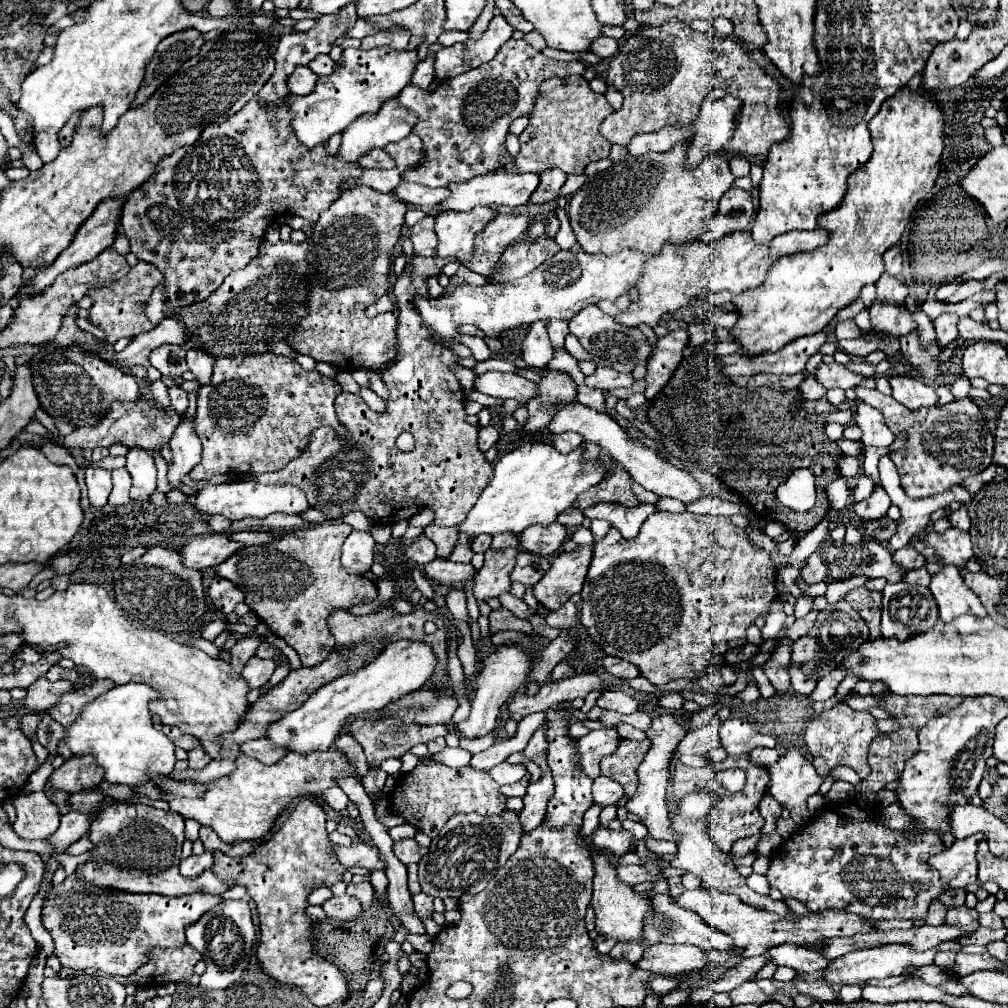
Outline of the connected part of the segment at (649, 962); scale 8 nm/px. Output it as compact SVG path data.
M656 943L644 951L644 957L638 967L662 977L680 979L686 973L704 971L708 967L708 955L704 949L692 945Z

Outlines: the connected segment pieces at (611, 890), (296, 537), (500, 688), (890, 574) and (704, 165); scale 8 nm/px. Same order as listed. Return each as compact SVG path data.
M592 853L592 859L594 859L594 893L592 893L592 907L594 907L594 913L596 913L596 931L604 937L604 939L614 939L618 943L642 943L644 947L648 947L644 941L644 917L648 913L648 899L644 899L640 893L634 893L630 885L622 883L616 879L616 869L610 865L608 857L604 853Z
M322 523L320 527L282 533L270 543L236 551L216 567L216 575L244 591L246 605L300 655L304 667L322 663L334 649L326 625L332 611L370 603L378 595L372 581L346 573L340 563L340 547L350 531L352 527L346 523Z
M504 645L482 661L482 669L476 677L476 693L470 701L470 705L472 705L470 715L468 715L468 719L464 719L456 725L460 737L478 739L496 729L496 719L500 715L500 707L504 705L504 701L510 699L510 695L514 695L522 687L522 683L526 681L526 675L530 673L530 665L532 665L532 657L518 645Z
M864 541L864 543L856 543L856 545L850 545L850 543L842 543L840 547L838 545L832 545L826 555L824 555L826 563L828 563L828 569L830 569L830 577L834 579L848 579L848 577L868 577L868 579L876 579L876 577L884 577L888 583L898 583L902 579L902 575L906 573L902 567L898 567L894 561L892 561L892 555L886 551L886 547L880 543L880 541Z
M678 145L668 153L646 153L642 157L628 155L622 159L622 163L614 163L614 167L588 179L584 187L576 191L568 203L570 227L576 235L578 245L590 255L614 255L626 247L644 253L660 253L664 243L684 245L686 241L690 243L696 237L700 237L708 229L712 217L716 215L720 197L732 187L734 175L730 173L728 159L720 153L708 155L708 159L704 159L692 171L682 169L684 149L684 145Z

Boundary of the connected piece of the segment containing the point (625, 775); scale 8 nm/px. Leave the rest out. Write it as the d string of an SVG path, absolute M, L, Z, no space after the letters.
M620 739L618 751L614 751L612 755L606 755L600 761L602 775L618 781L624 787L624 795L628 799L630 799L630 795L636 795L636 791L638 791L636 767L642 763L650 745L652 745L650 739L646 739L646 741Z

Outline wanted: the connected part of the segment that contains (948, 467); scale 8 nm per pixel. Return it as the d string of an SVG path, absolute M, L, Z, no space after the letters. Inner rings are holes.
M856 387L856 395L868 405L880 410L885 423L891 428L895 422L895 436L900 432L908 433L908 443L904 449L892 453L892 461L898 467L902 489L908 497L934 497L962 481L962 475L980 473L992 461L994 437L986 427L980 409L966 397L952 401L944 407L930 407L920 411L908 411L904 405L896 403L892 397L882 395L866 387ZM948 445L948 447L944 447Z

